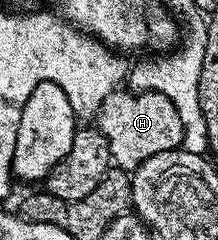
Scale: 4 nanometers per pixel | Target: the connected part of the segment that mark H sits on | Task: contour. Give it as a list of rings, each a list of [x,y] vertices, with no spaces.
[[[117,89],[106,97],[100,107],[98,126],[110,145],[113,164],[131,173],[150,157],[177,150],[184,142],[184,123],[179,119],[179,110],[162,92],[144,89],[141,95],[131,95],[124,90]]]

